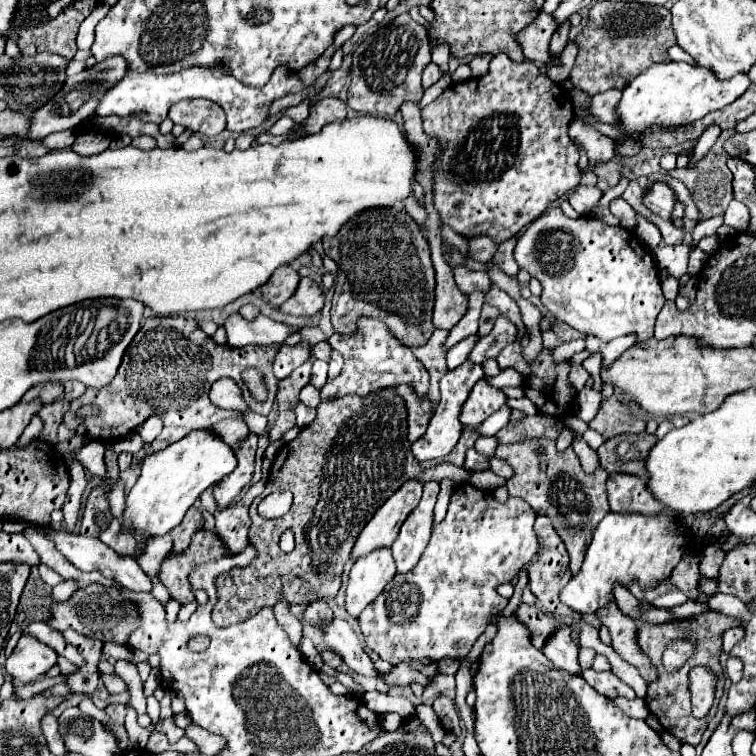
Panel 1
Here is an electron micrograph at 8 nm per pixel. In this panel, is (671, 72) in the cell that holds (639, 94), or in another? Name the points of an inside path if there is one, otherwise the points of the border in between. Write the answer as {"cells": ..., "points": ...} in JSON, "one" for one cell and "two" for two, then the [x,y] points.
{"cells":"one","points":[[659,79]]}

